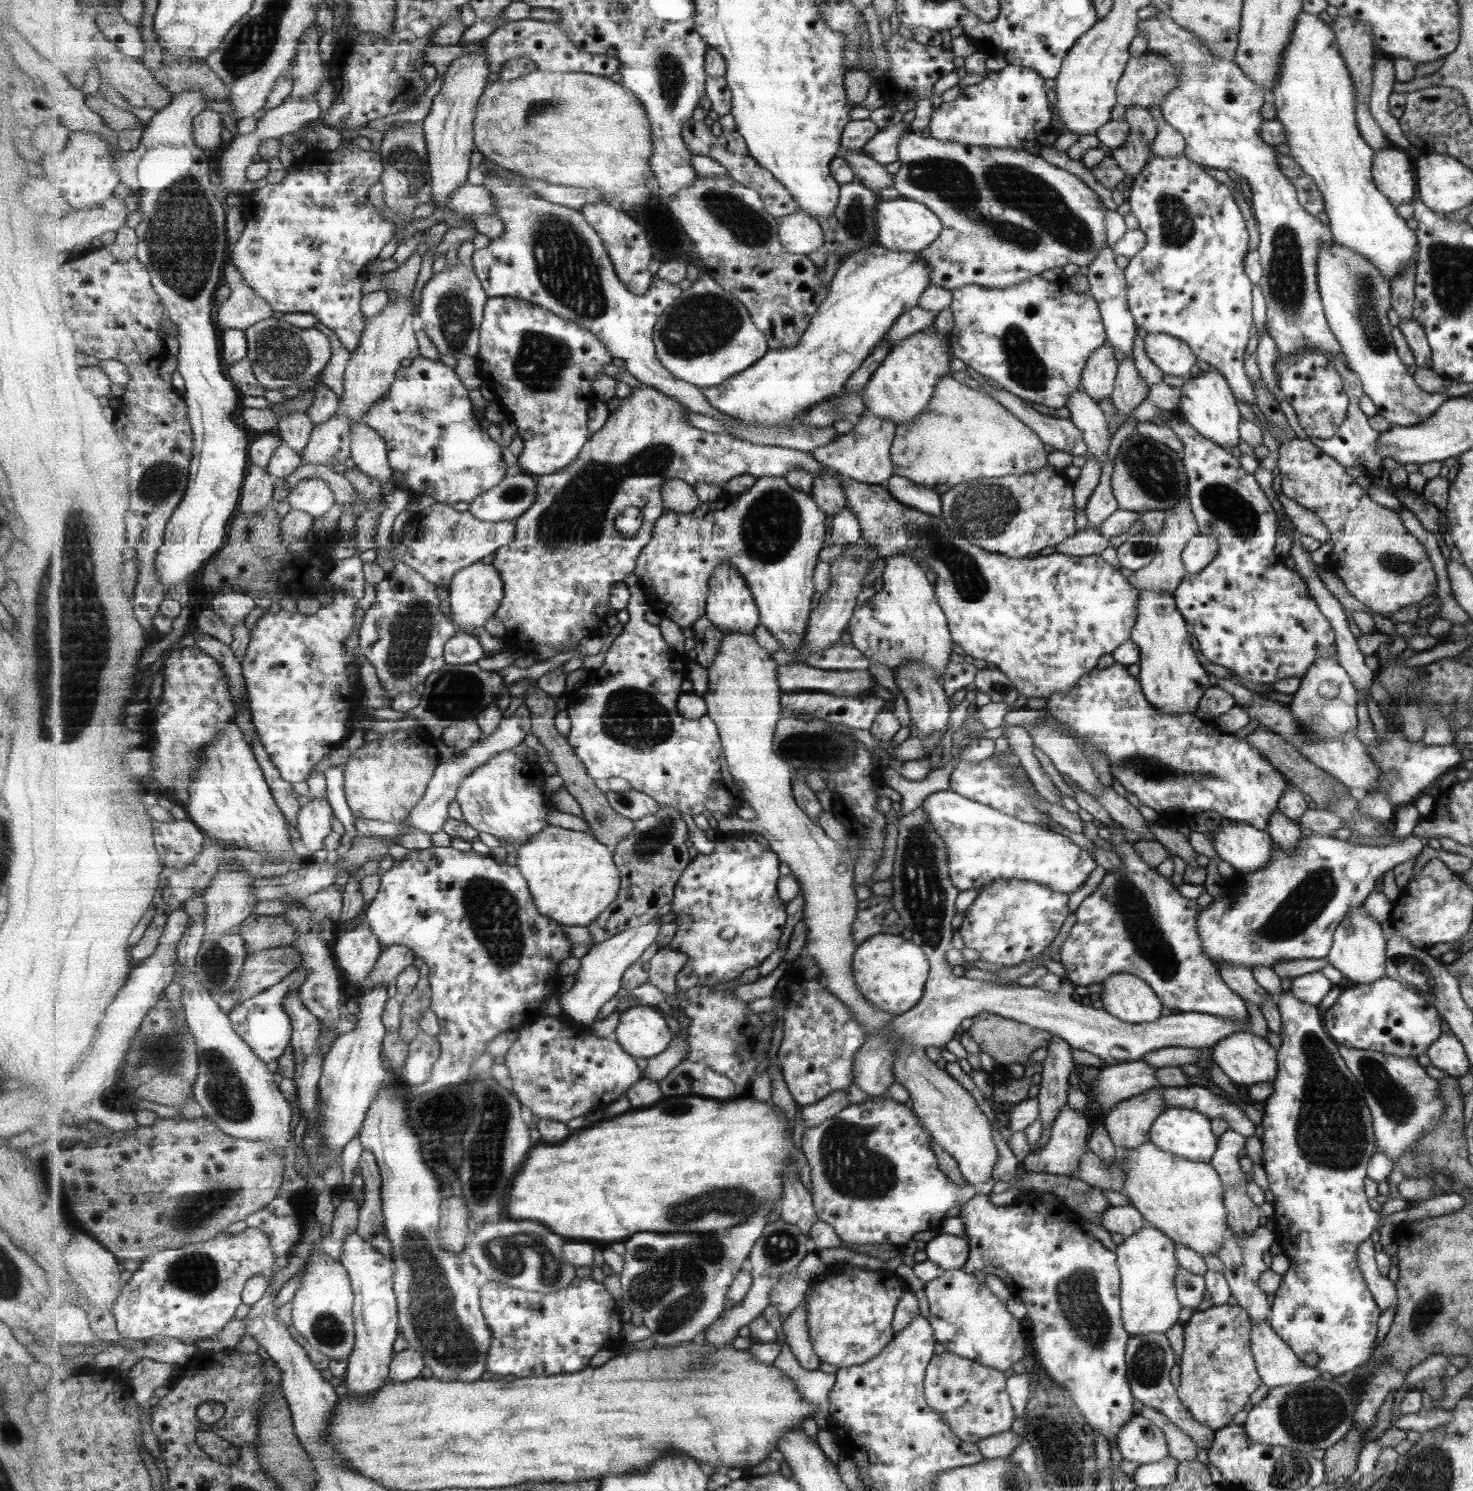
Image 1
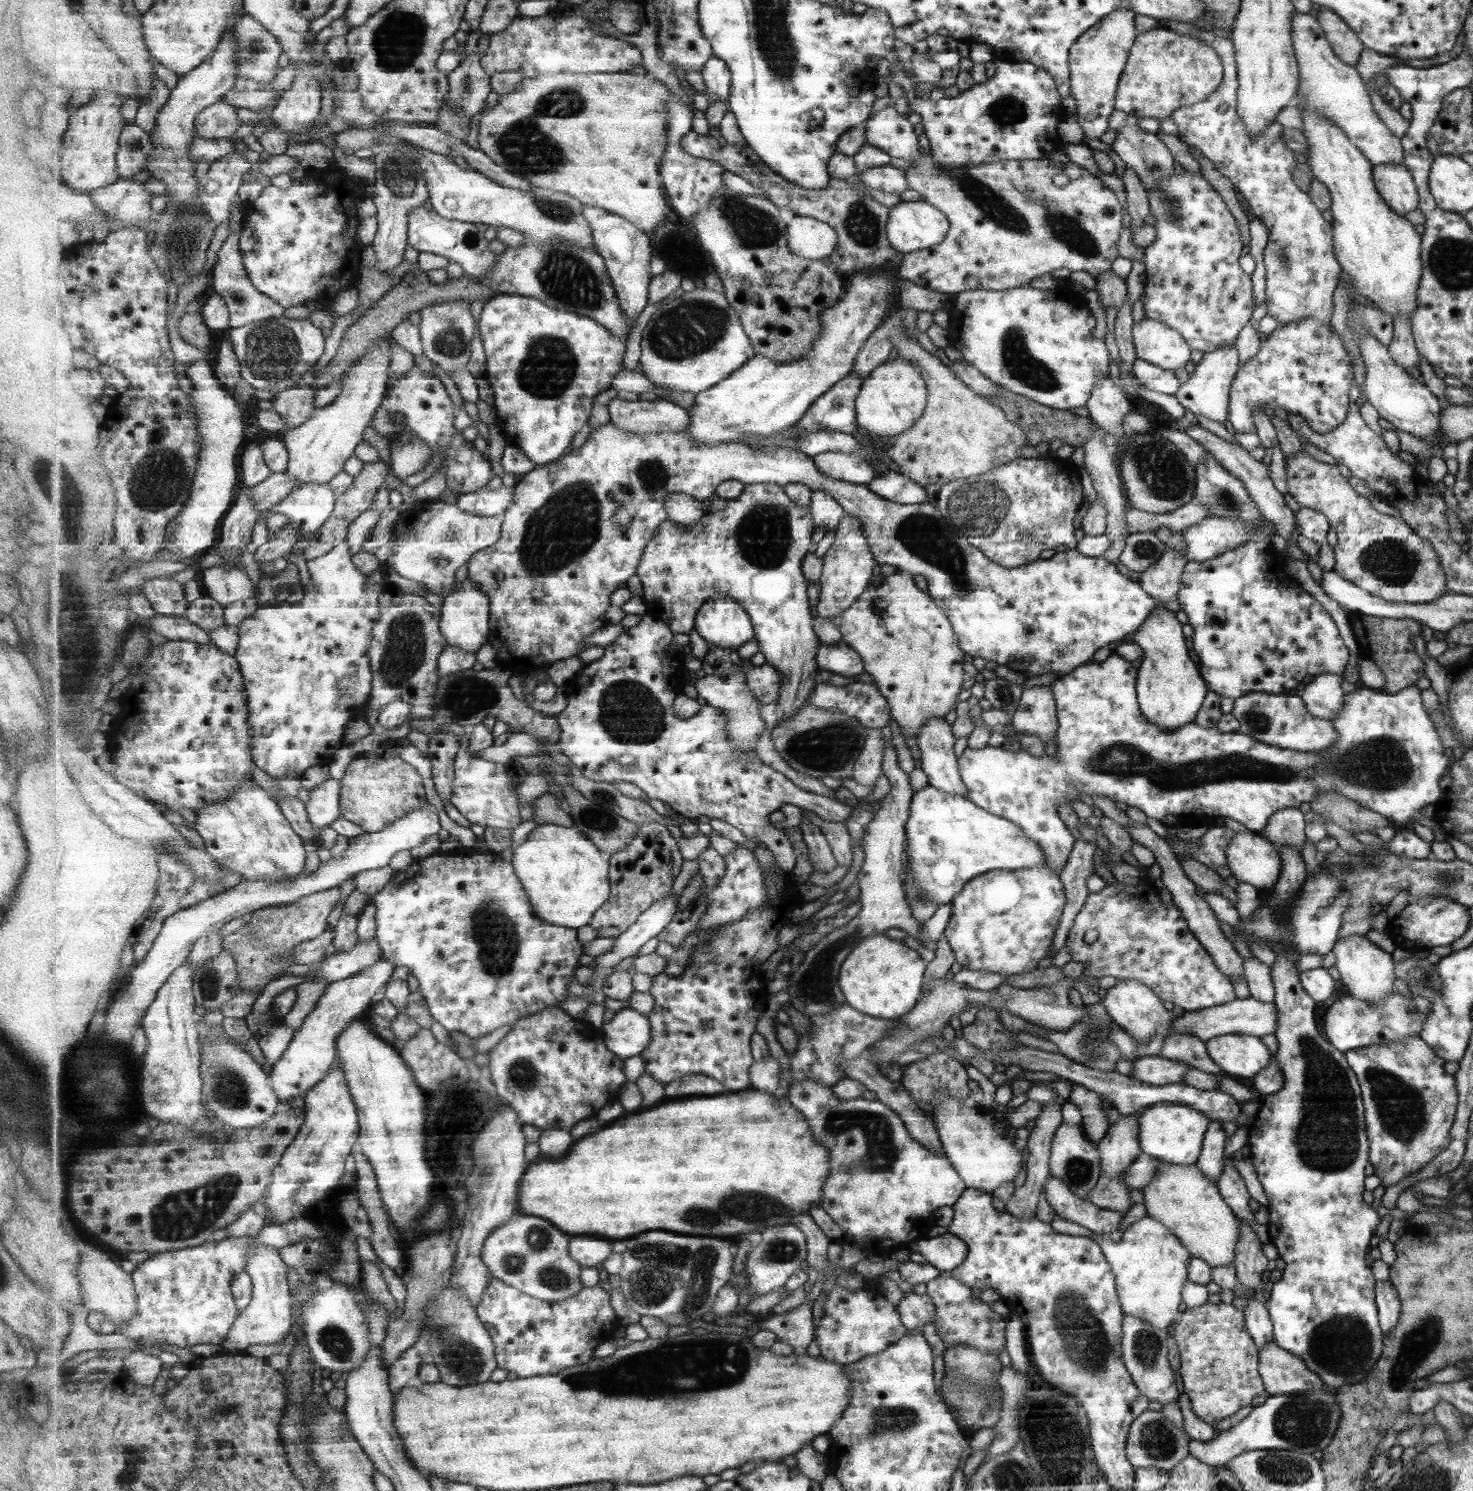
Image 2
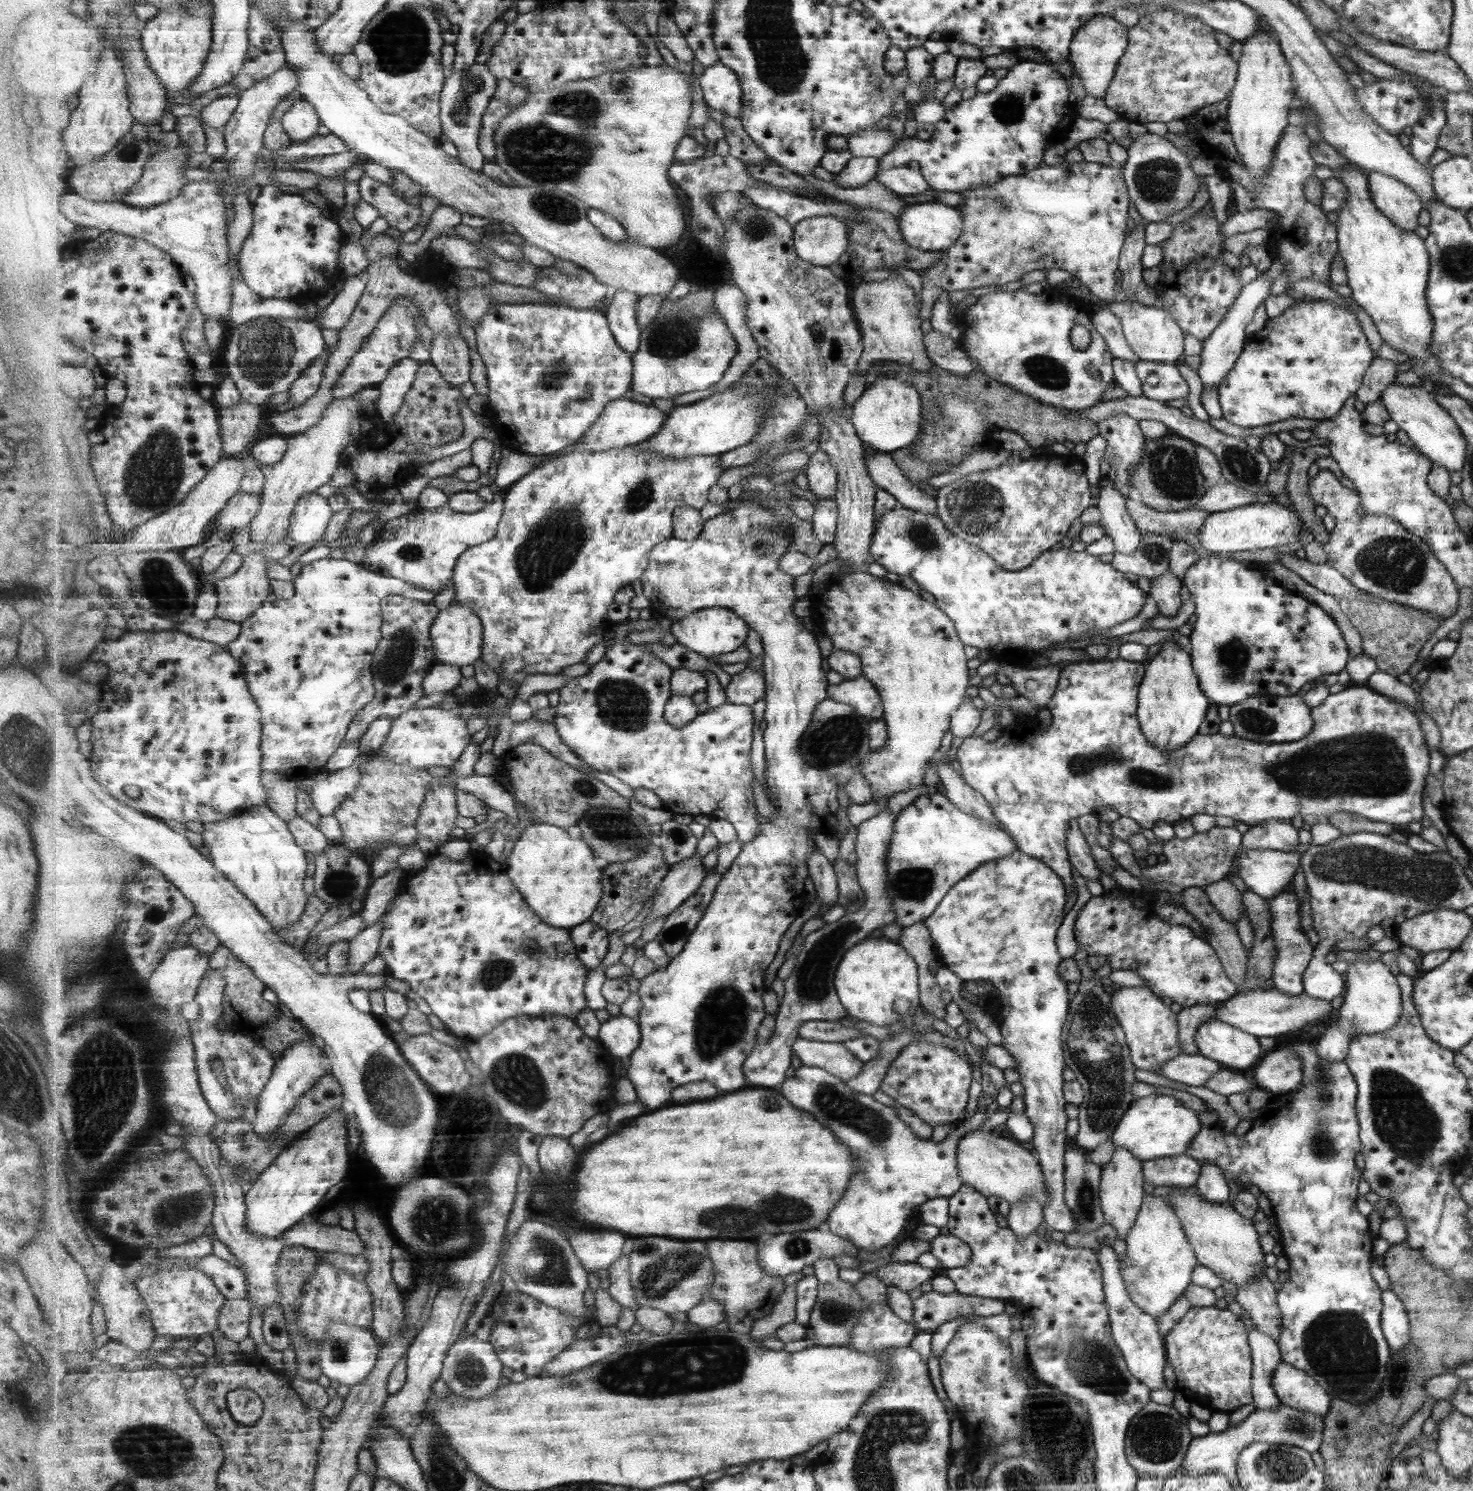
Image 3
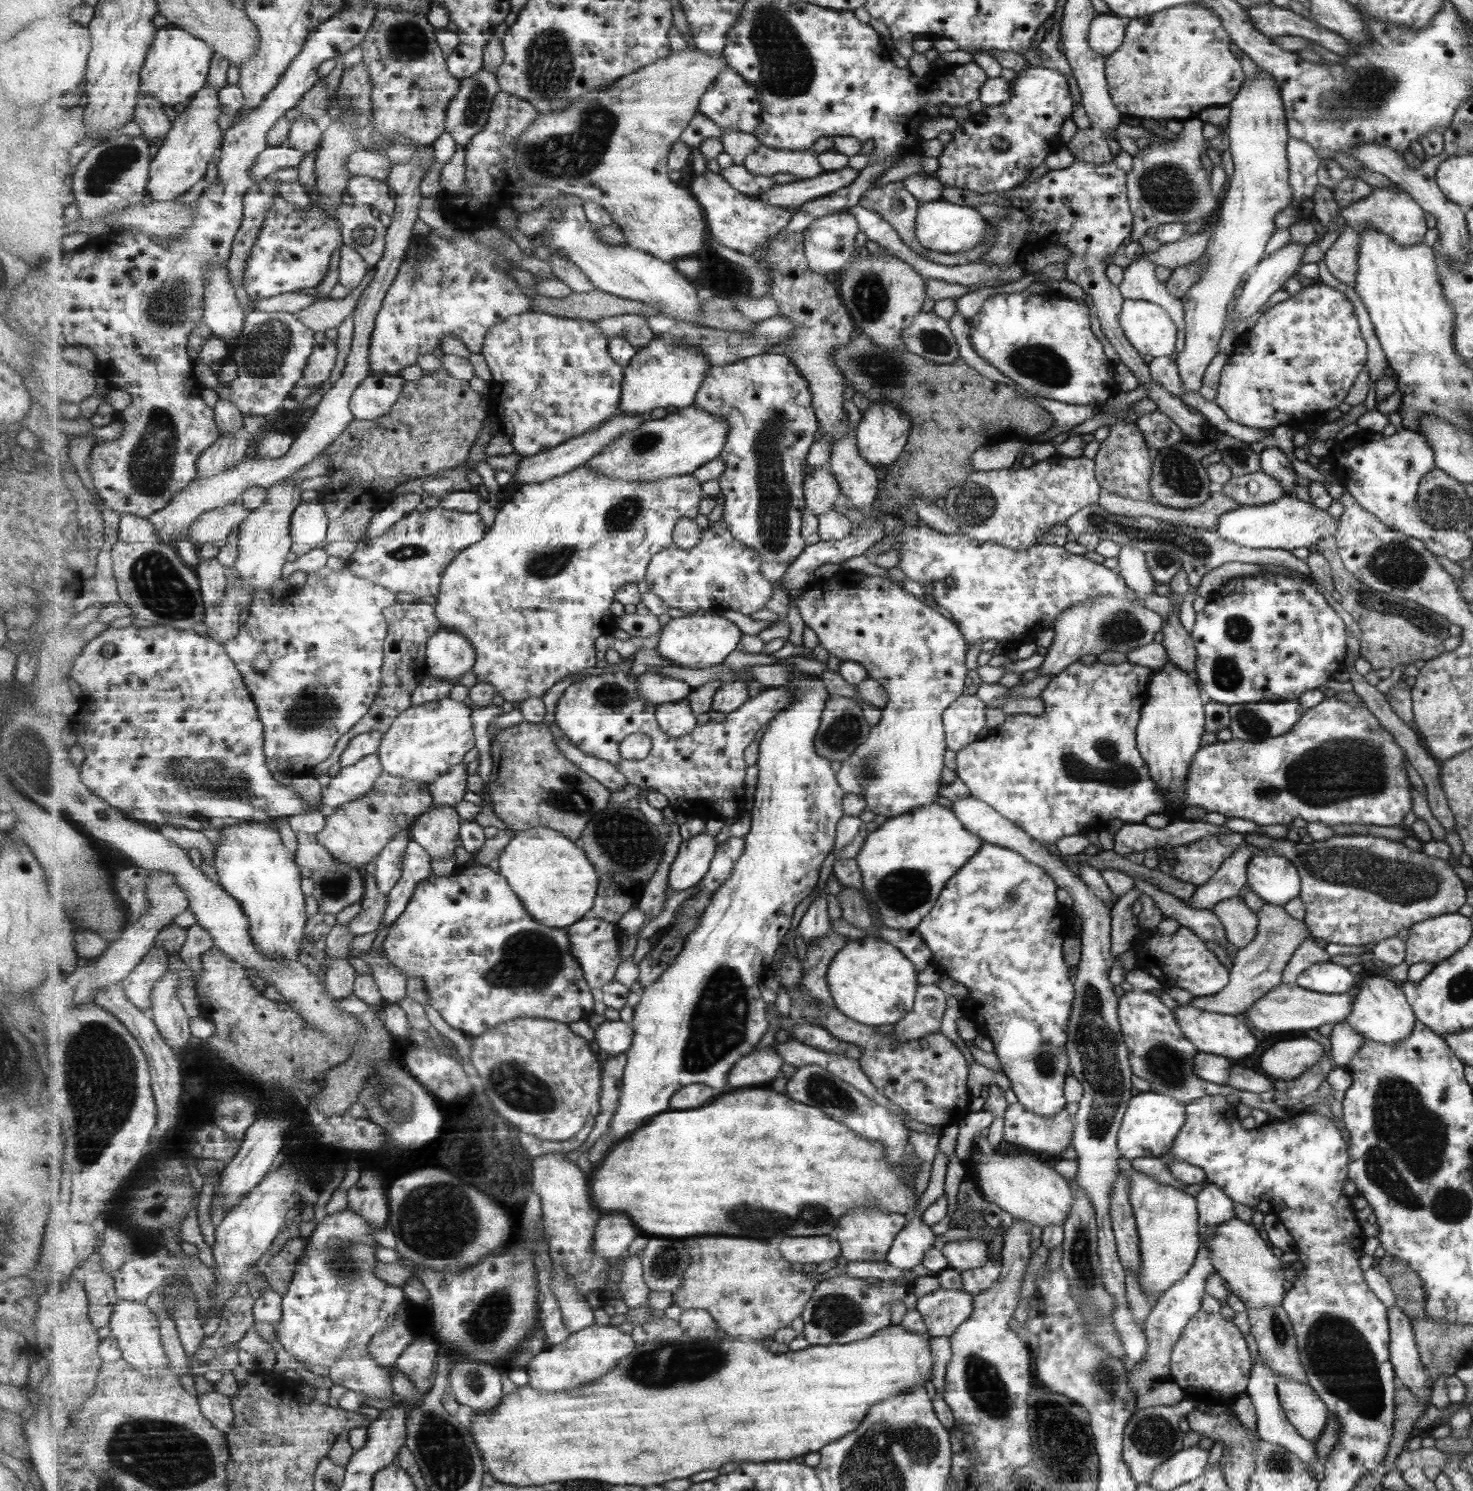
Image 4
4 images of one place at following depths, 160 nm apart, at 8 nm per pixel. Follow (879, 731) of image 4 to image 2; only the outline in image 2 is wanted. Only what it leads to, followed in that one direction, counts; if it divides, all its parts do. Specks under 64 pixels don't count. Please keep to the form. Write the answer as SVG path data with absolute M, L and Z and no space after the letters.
M895 571L884 577L878 587L867 586L846 611L832 618L842 633L841 641L855 649L861 658L863 671L873 679L877 691L887 701L889 715L895 720L903 739L917 736L919 729L932 716L943 718L955 706L957 694L961 692L963 651L957 648L953 626L945 615L929 594L915 588L909 573Z

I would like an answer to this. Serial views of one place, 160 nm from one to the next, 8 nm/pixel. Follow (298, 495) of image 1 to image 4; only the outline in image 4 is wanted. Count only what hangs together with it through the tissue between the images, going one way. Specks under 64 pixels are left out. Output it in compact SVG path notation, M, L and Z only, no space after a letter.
M317 500L302 502L294 512L291 536L295 543L303 543L315 550L328 540L330 517Z

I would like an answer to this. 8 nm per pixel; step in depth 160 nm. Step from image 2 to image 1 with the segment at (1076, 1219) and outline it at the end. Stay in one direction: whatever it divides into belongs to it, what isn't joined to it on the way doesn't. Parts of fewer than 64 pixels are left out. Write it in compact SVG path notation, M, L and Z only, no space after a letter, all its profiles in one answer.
M1127 1204L1116 1208L1113 1206L1107 1208L1099 1218L1099 1225L1110 1234L1122 1234L1127 1238L1143 1228L1145 1222L1142 1214Z

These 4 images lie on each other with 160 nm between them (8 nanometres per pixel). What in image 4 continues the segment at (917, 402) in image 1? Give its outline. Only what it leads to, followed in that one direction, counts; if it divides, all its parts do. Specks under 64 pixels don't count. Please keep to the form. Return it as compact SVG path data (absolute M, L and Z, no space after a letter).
M871 402L870 407L861 415L856 429L857 449L863 461L874 470L879 467L885 469L898 460L903 447L906 446L906 438L910 434L910 419L901 408L893 404Z

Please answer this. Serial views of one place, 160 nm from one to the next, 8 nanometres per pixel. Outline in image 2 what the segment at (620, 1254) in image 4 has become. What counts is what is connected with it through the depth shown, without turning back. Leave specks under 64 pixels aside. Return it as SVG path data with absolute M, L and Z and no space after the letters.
M573 1236L570 1242L571 1256L583 1268L595 1268L603 1264L613 1253L613 1244L599 1237Z

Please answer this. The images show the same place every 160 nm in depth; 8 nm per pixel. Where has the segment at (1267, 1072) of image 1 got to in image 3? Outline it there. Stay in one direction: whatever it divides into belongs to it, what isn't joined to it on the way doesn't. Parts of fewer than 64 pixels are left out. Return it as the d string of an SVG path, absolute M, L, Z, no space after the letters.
M1217 1019L1197 1025L1193 1040L1201 1056L1235 1072L1255 1066L1261 1058L1261 1046L1255 1036Z

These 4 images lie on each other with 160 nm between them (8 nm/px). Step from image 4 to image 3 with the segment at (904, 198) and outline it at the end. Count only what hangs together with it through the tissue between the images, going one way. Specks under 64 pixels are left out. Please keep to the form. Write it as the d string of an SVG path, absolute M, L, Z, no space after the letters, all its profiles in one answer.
M807 175L804 178L805 184L811 185L812 188L837 201L855 203L857 207L890 213L896 222L901 217L901 211L907 206L897 198L897 195L889 192L879 182L875 182L875 179L869 180L858 188L844 188L837 183L823 181L815 175Z

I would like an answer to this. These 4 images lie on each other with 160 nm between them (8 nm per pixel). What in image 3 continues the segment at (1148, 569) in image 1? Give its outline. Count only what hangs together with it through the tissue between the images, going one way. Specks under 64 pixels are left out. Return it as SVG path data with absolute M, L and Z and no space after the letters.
M1168 570L1157 578L1151 578L1150 582L1151 588L1147 594L1155 601L1159 614L1171 618L1179 616L1182 605L1181 597L1179 597L1182 581Z

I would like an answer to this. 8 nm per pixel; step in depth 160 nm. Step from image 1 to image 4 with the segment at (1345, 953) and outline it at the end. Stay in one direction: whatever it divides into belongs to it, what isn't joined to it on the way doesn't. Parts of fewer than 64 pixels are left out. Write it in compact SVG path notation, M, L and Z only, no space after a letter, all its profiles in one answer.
M1373 971L1361 977L1359 991L1352 996L1352 1009L1345 1022L1364 1039L1381 1044L1399 1043L1414 1030L1417 1017L1399 983L1383 973Z

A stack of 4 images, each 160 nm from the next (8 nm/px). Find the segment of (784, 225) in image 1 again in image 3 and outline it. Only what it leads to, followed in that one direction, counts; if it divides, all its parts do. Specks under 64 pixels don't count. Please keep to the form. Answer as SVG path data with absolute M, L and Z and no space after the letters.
M833 216L803 220L794 230L798 256L819 267L839 263L851 245L849 226Z

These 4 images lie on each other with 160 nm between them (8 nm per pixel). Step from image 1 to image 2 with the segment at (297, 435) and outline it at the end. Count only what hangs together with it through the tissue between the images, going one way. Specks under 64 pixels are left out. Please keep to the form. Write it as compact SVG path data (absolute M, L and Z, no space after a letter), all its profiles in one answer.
M296 384L294 387L288 388L283 392L278 392L272 401L274 410L277 411L285 420L288 430L283 430L286 434L287 431L292 431L304 422L307 422L316 409L316 390L310 384Z

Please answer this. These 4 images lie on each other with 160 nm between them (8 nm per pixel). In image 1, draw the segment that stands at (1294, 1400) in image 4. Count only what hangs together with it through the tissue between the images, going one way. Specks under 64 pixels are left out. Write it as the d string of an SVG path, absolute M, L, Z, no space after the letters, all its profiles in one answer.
M1268 1321L1250 1327L1250 1351L1257 1373L1269 1389L1303 1384L1320 1377L1318 1369L1303 1364Z

